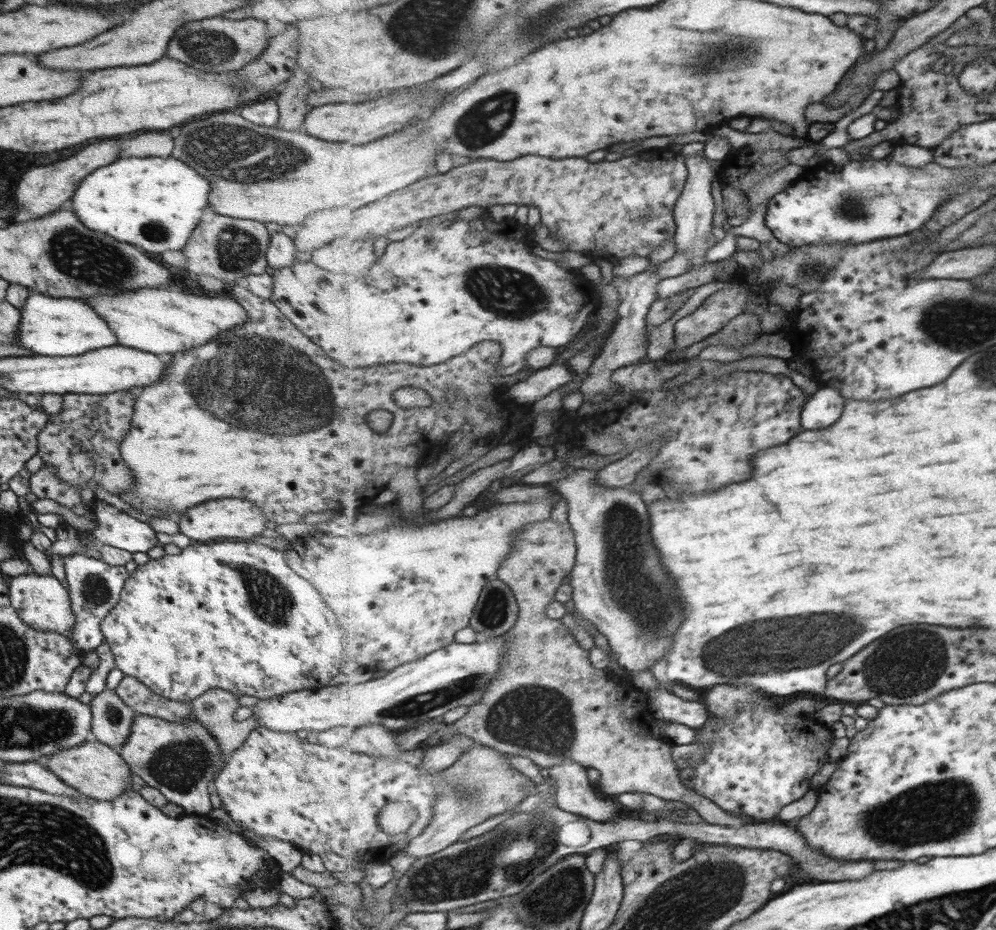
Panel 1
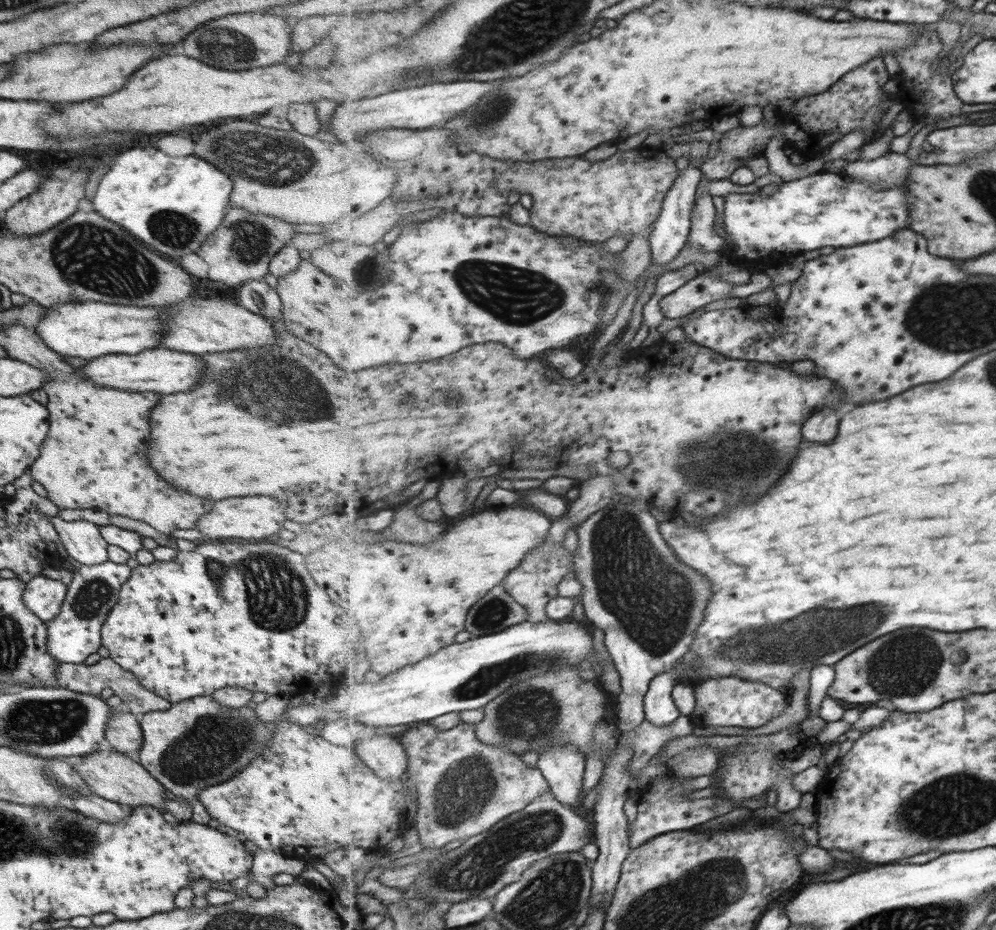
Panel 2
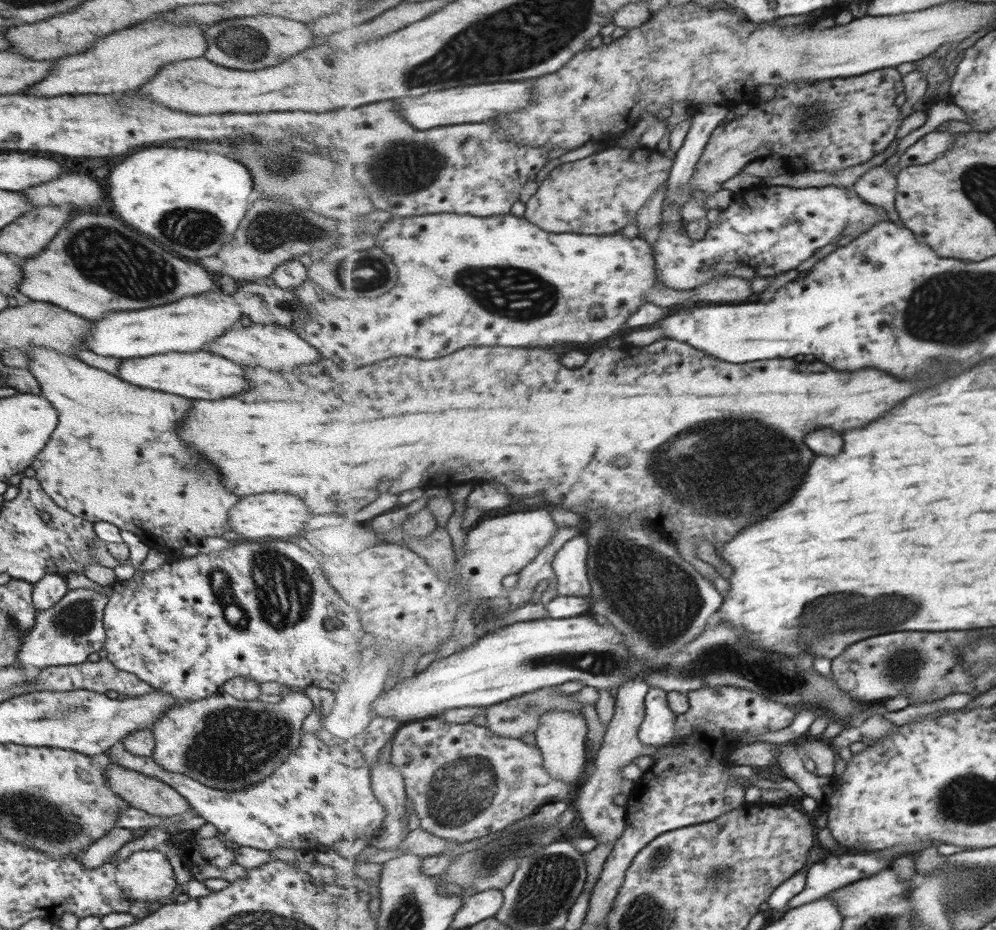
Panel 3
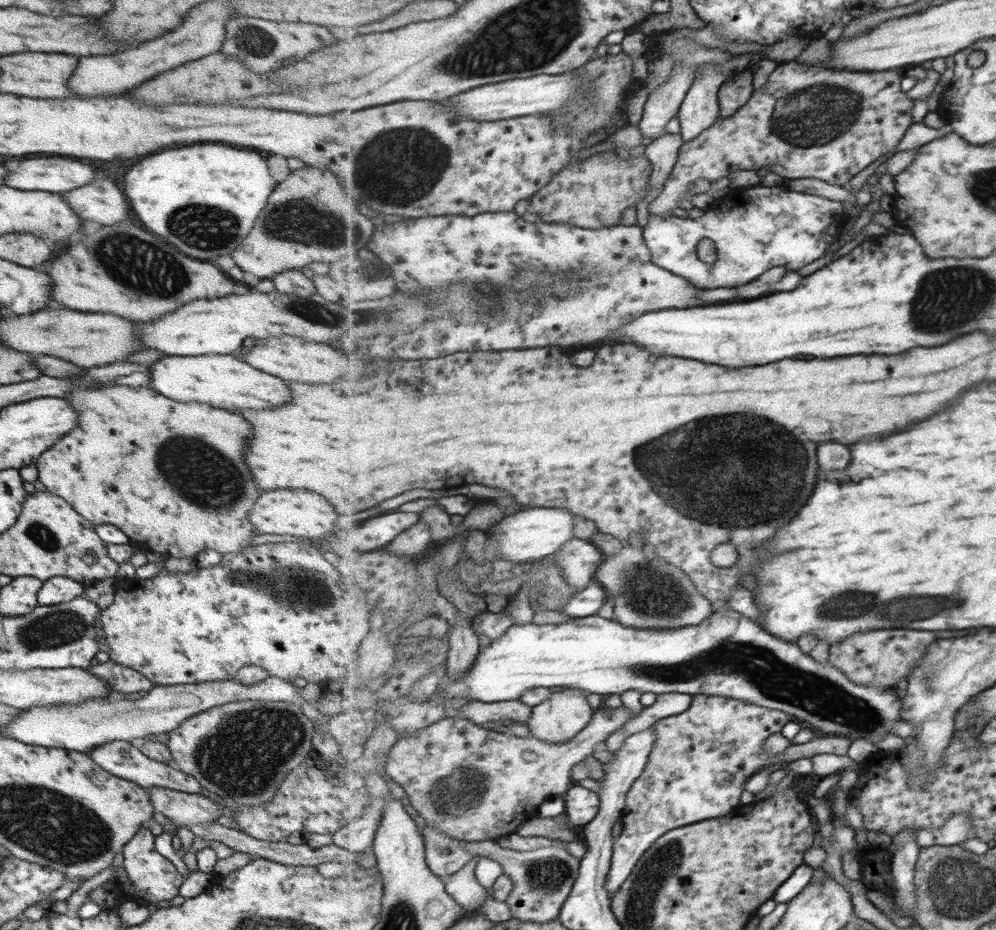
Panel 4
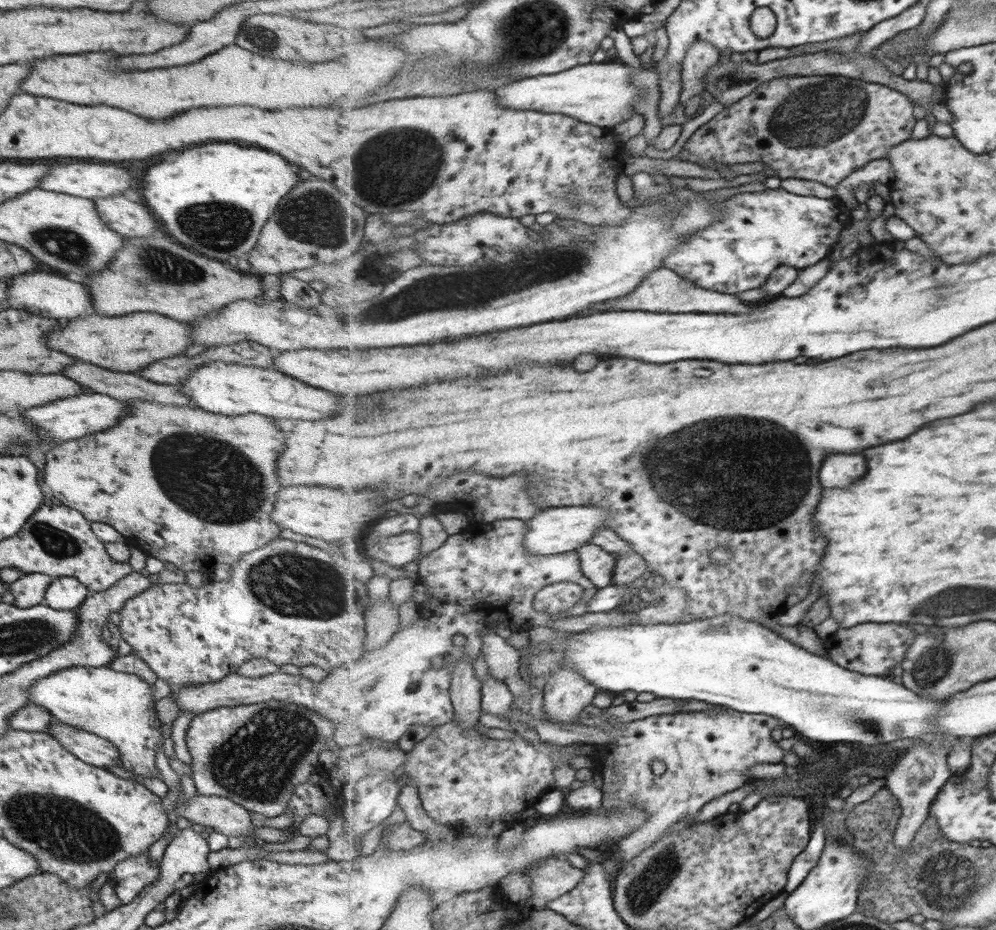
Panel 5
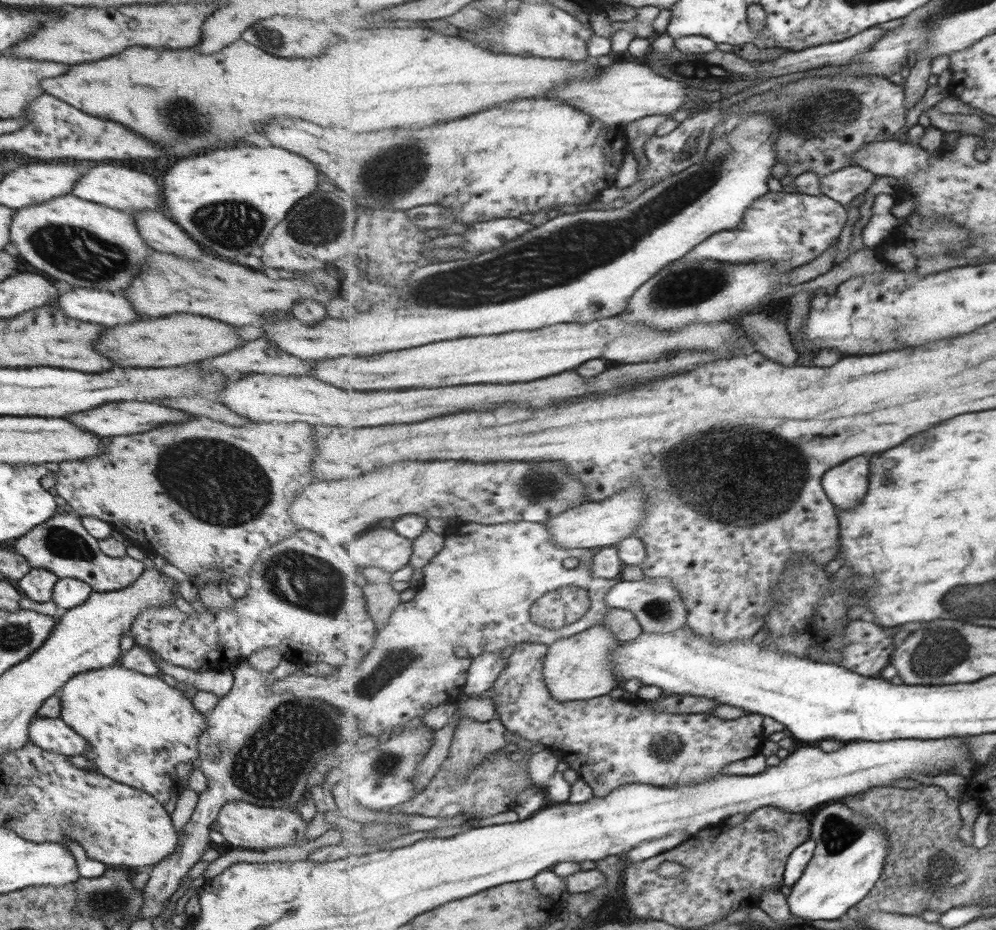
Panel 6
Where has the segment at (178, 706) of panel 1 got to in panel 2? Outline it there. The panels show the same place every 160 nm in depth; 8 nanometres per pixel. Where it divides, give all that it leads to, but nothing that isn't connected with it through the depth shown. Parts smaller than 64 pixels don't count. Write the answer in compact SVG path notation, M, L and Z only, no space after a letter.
M110 657L101 658L95 664L72 664L62 663L55 672L56 680L60 688L74 691L75 693L86 693L91 695L100 694L104 688L111 688L116 696L121 698L122 707L137 717L148 712L168 710L171 702L154 694L127 670L124 670L119 664L116 664Z

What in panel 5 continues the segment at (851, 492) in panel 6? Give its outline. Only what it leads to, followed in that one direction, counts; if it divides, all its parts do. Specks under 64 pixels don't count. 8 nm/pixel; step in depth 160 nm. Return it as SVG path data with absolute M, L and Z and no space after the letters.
M834 454L821 468L821 478L826 488L848 488L862 480L868 472L868 460L864 456Z

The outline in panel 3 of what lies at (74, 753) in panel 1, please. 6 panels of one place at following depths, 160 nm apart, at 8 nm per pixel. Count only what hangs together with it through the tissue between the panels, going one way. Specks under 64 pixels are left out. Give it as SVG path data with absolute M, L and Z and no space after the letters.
M110 762L104 770L112 792L127 800L132 807L165 819L190 816L188 800L166 783Z

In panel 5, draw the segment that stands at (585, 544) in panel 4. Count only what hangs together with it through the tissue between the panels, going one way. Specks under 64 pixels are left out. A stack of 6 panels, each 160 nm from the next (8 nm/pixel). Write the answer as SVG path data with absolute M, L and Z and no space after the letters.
M594 542L578 550L586 576L593 579L598 587L606 588L616 584L614 570L618 562L617 554L608 552L603 546Z

